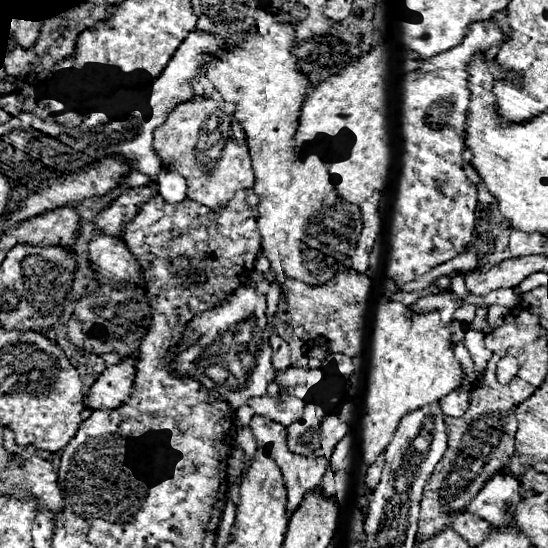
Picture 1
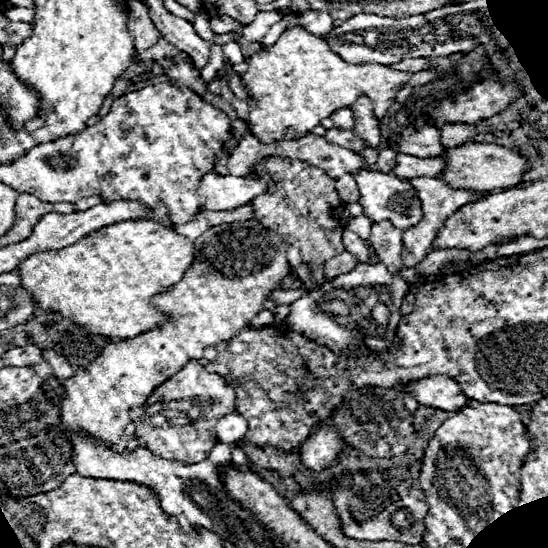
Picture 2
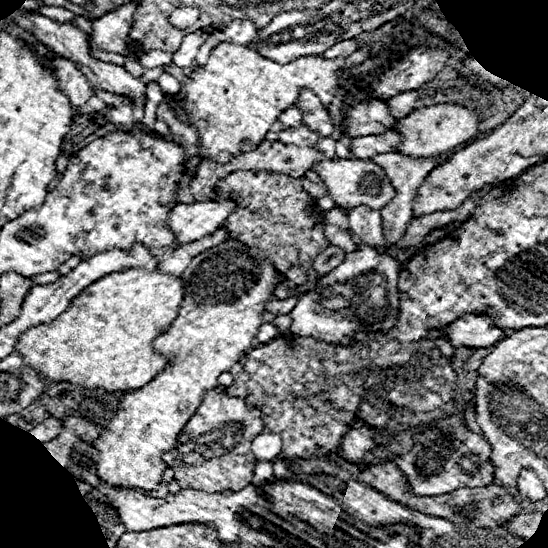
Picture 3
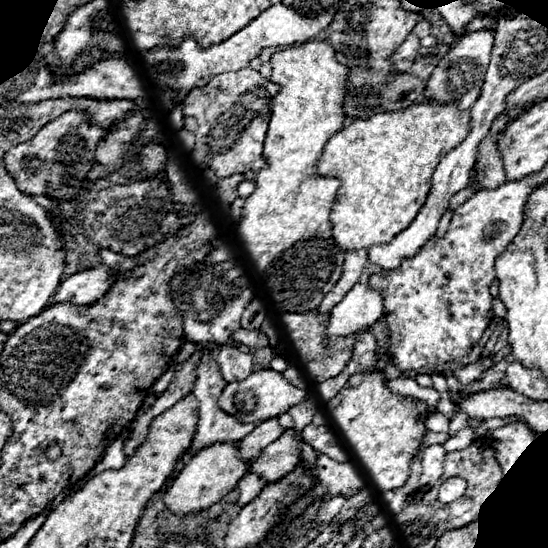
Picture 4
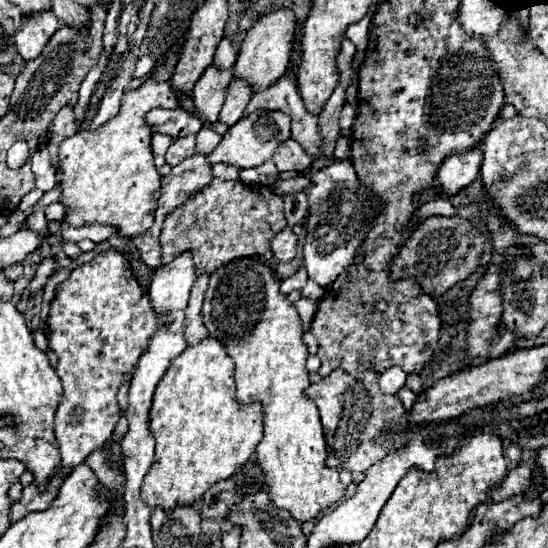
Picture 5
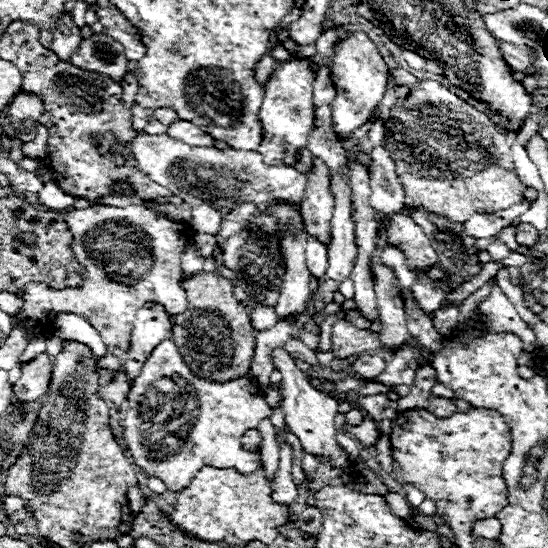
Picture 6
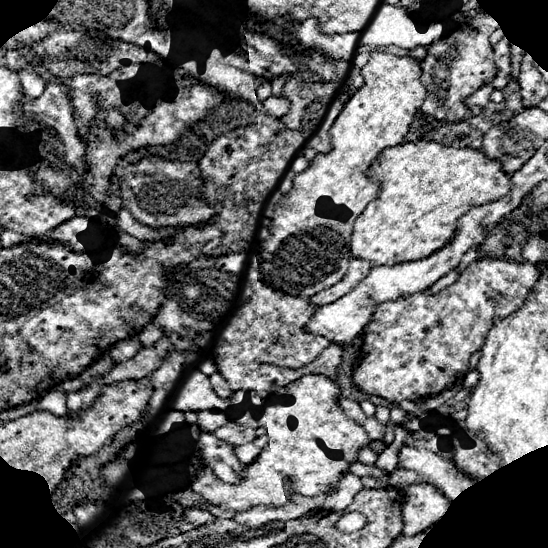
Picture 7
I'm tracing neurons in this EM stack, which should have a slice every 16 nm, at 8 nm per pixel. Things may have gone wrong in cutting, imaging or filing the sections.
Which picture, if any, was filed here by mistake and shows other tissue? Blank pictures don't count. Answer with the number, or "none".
6

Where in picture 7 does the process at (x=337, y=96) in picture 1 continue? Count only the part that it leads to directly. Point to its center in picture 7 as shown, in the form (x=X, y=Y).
(x=425, y=190)

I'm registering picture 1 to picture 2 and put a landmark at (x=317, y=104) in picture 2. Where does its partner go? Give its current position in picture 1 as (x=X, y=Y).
(x=381, y=367)

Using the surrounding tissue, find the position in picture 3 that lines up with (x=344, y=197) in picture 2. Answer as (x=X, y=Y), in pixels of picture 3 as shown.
(x=314, y=194)

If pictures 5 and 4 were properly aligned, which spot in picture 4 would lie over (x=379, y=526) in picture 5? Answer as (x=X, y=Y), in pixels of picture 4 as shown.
(x=257, y=9)

